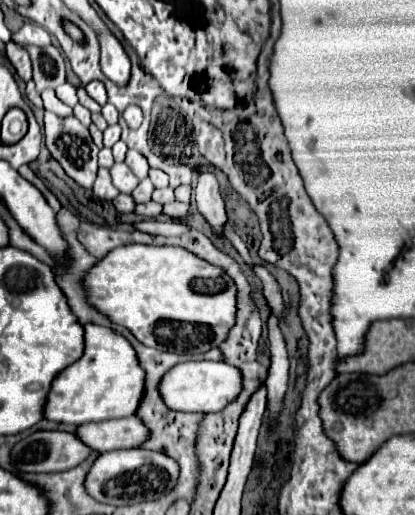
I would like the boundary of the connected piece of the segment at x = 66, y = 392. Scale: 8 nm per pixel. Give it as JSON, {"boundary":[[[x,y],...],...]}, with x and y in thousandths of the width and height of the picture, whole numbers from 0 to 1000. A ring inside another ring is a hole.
{"boundary":[[[207,629],[202,687],[125,738],[125,753],[106,788],[106,812],[183,827],[202,819],[299,812],[328,800],[342,765],[347,718],[328,703],[328,683],[308,660],[265,637]]]}

